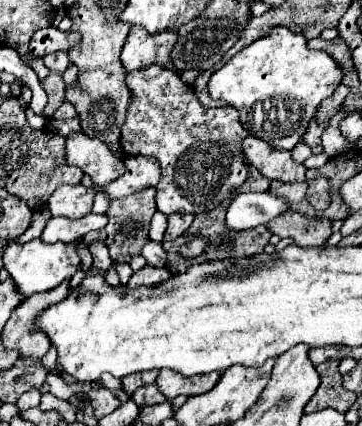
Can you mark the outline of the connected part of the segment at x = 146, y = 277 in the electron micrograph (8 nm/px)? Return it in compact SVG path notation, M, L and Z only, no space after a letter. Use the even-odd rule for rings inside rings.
M145 265L143 269L139 269L137 273L131 275L129 283L131 287L137 287L137 285L155 285L155 283L161 283L165 279L169 279L171 273L165 269L165 267L151 267L151 265Z

